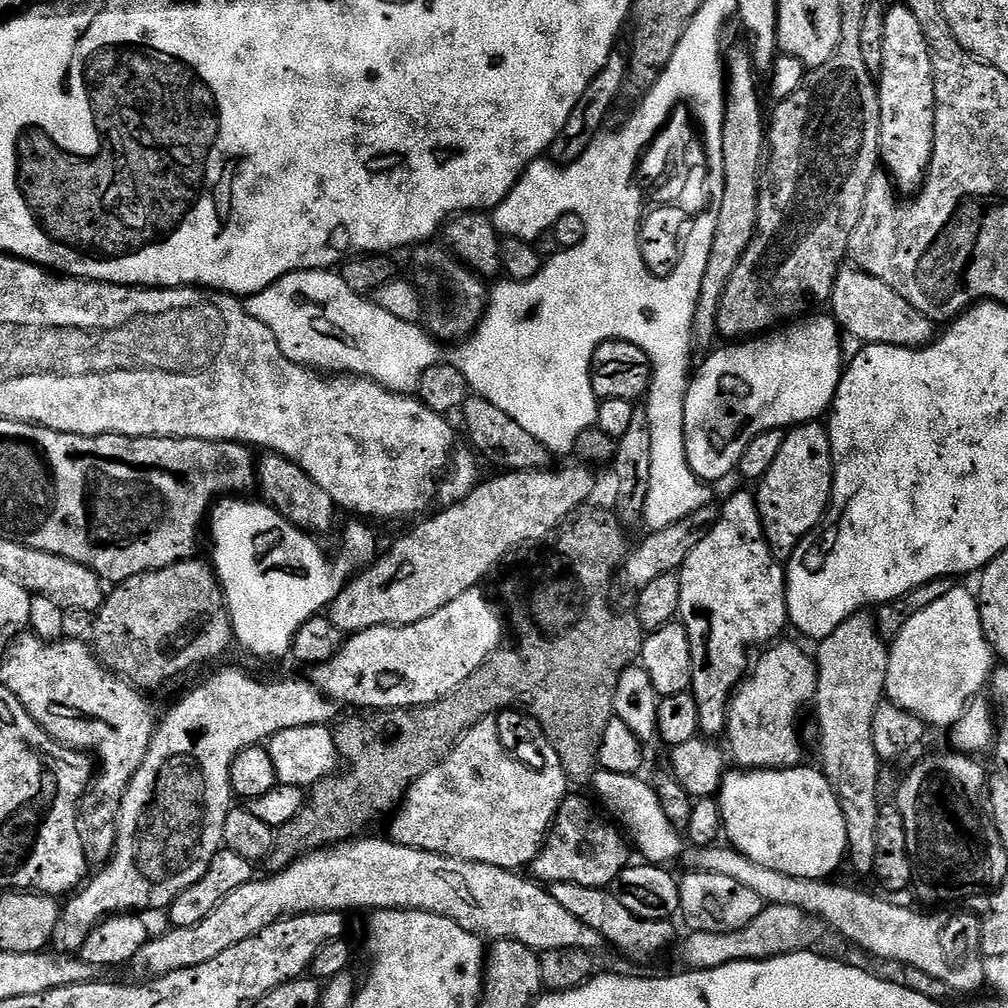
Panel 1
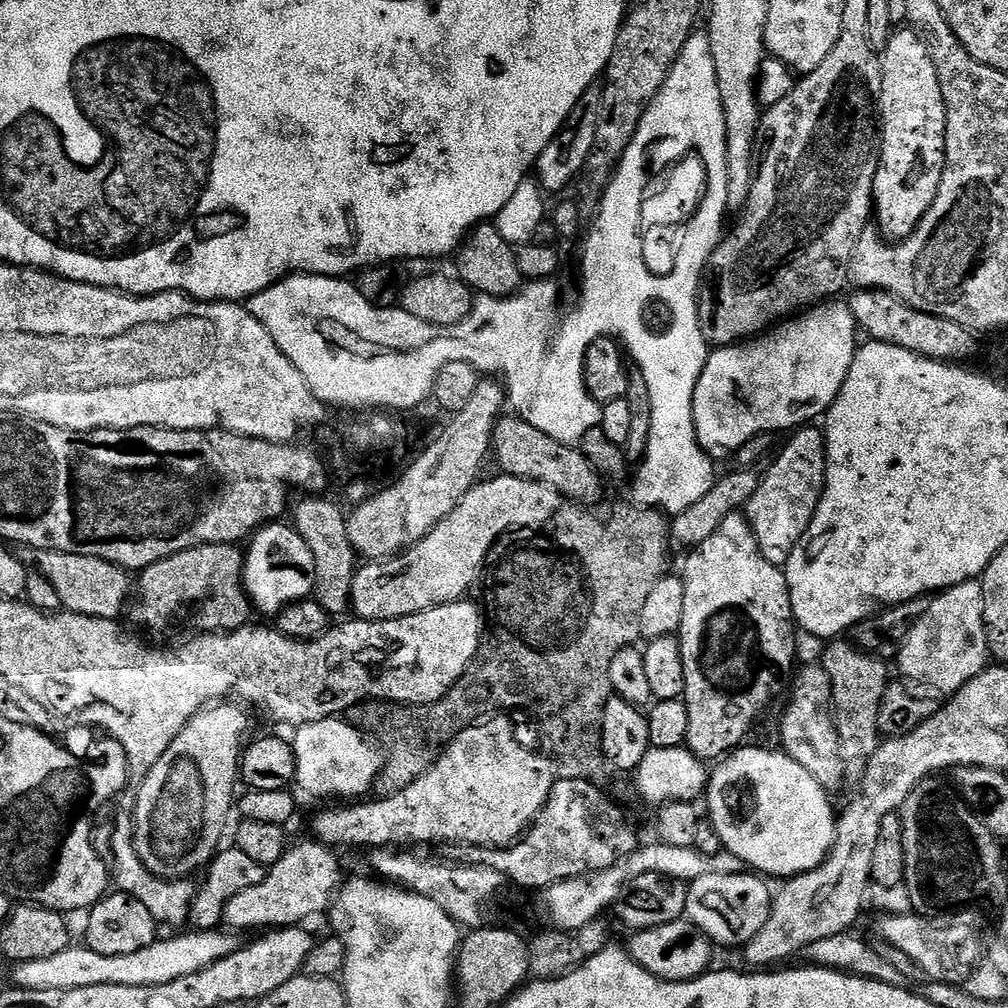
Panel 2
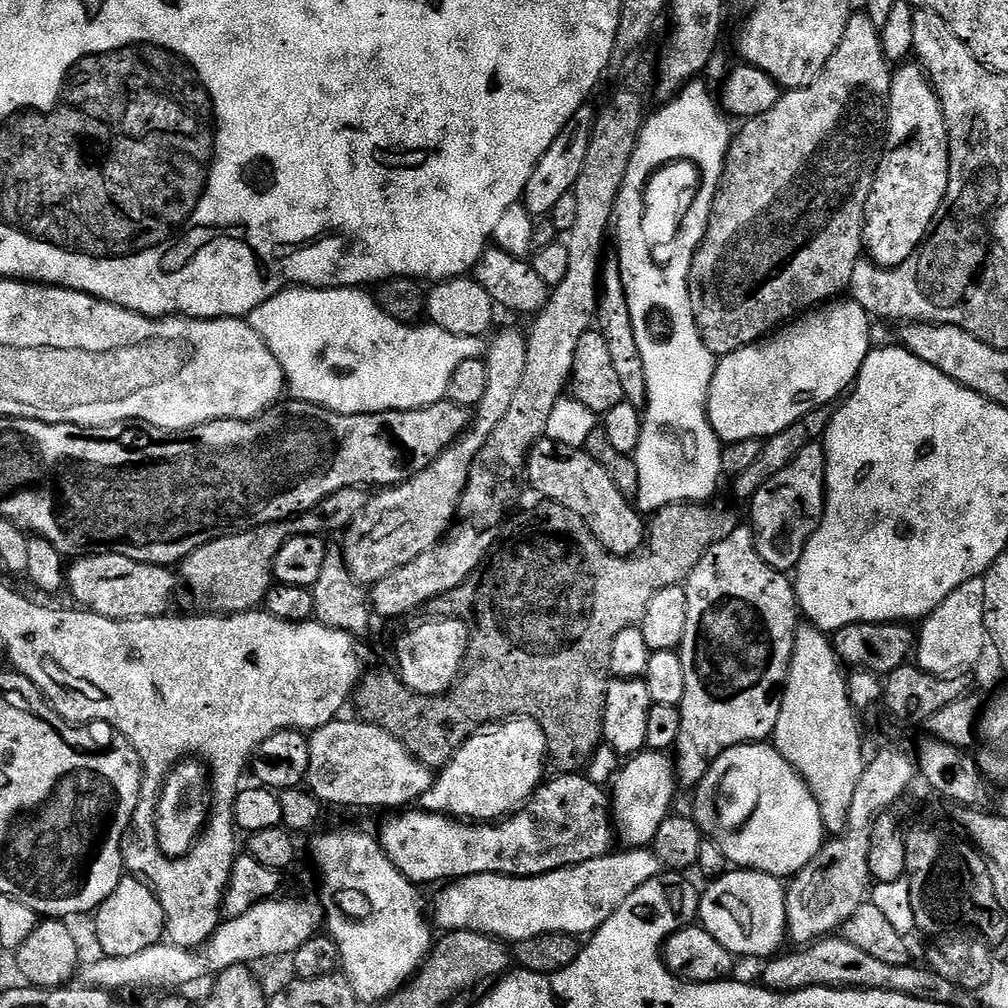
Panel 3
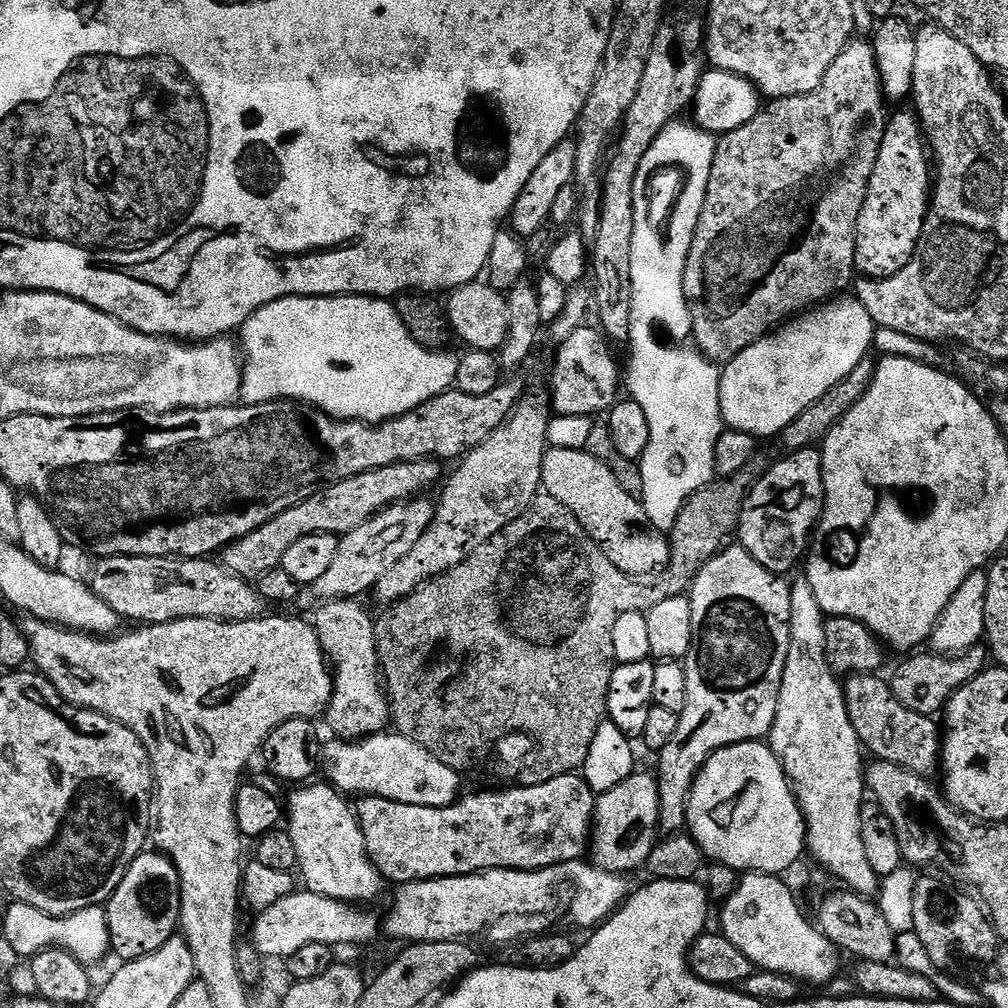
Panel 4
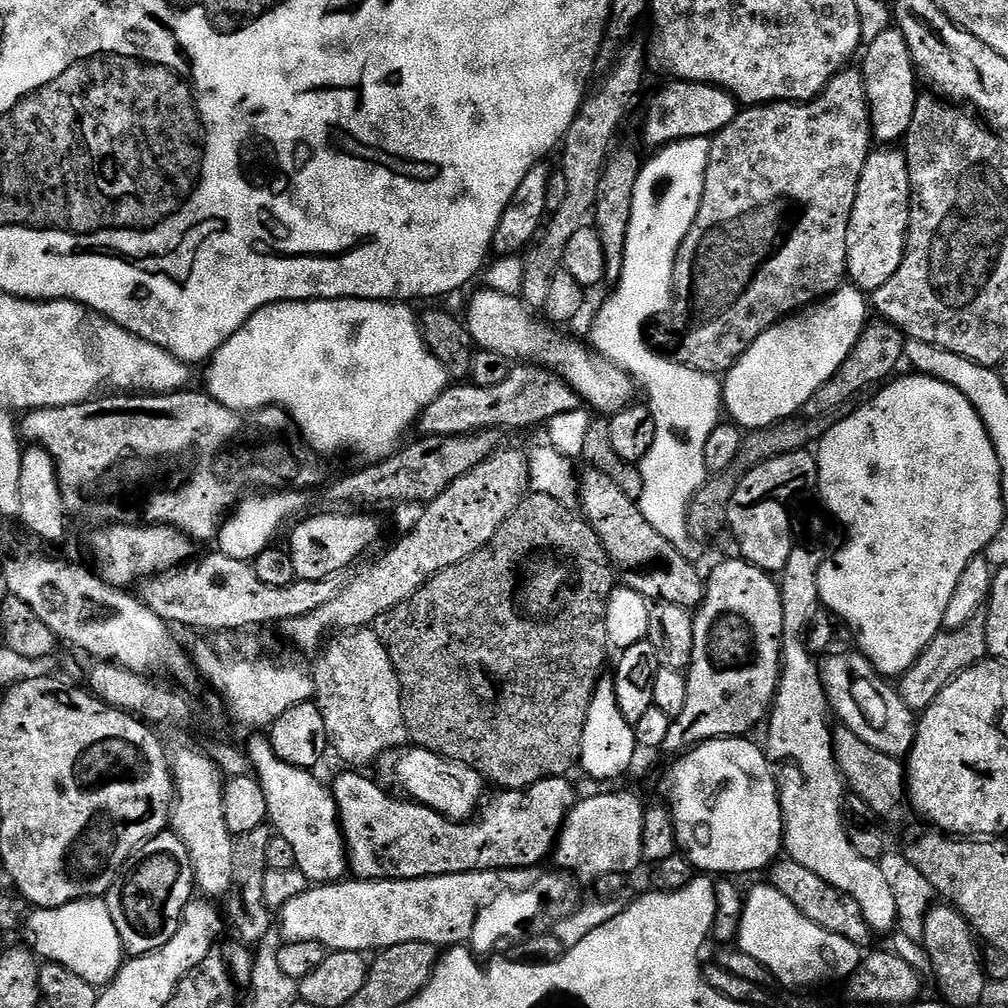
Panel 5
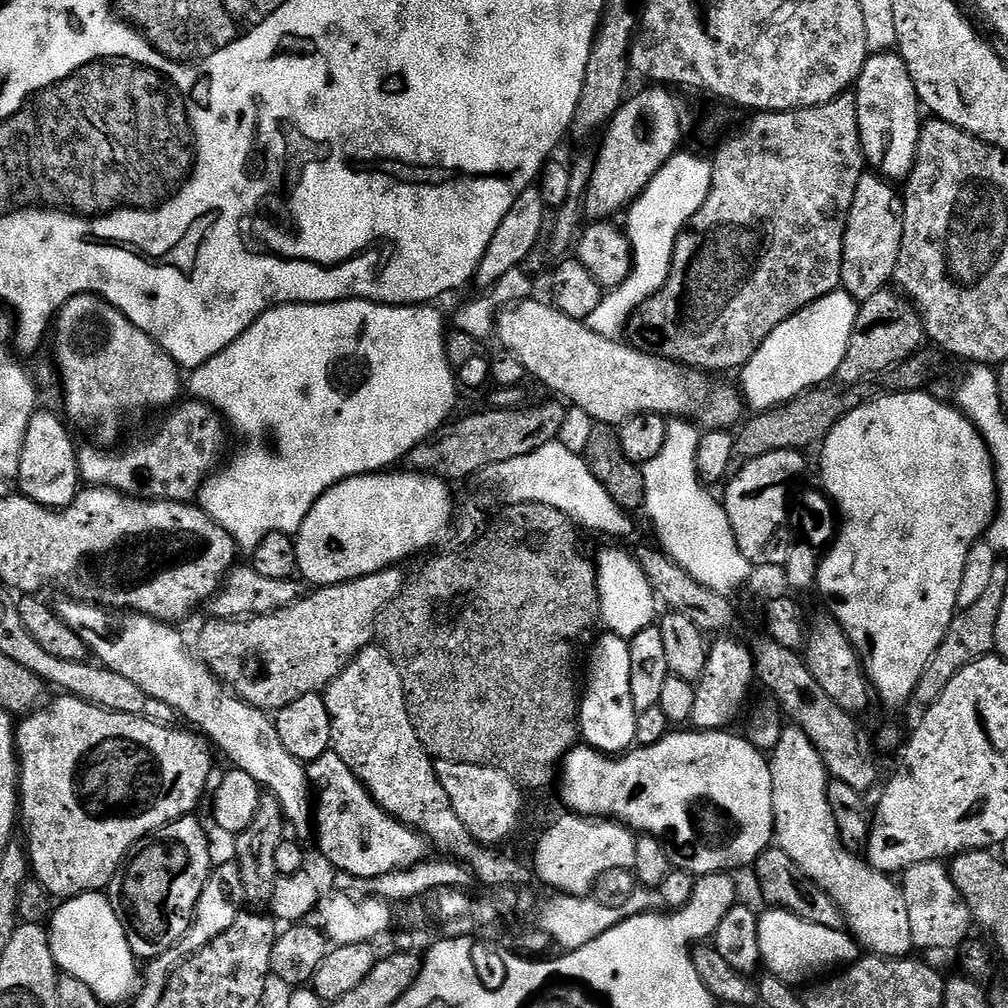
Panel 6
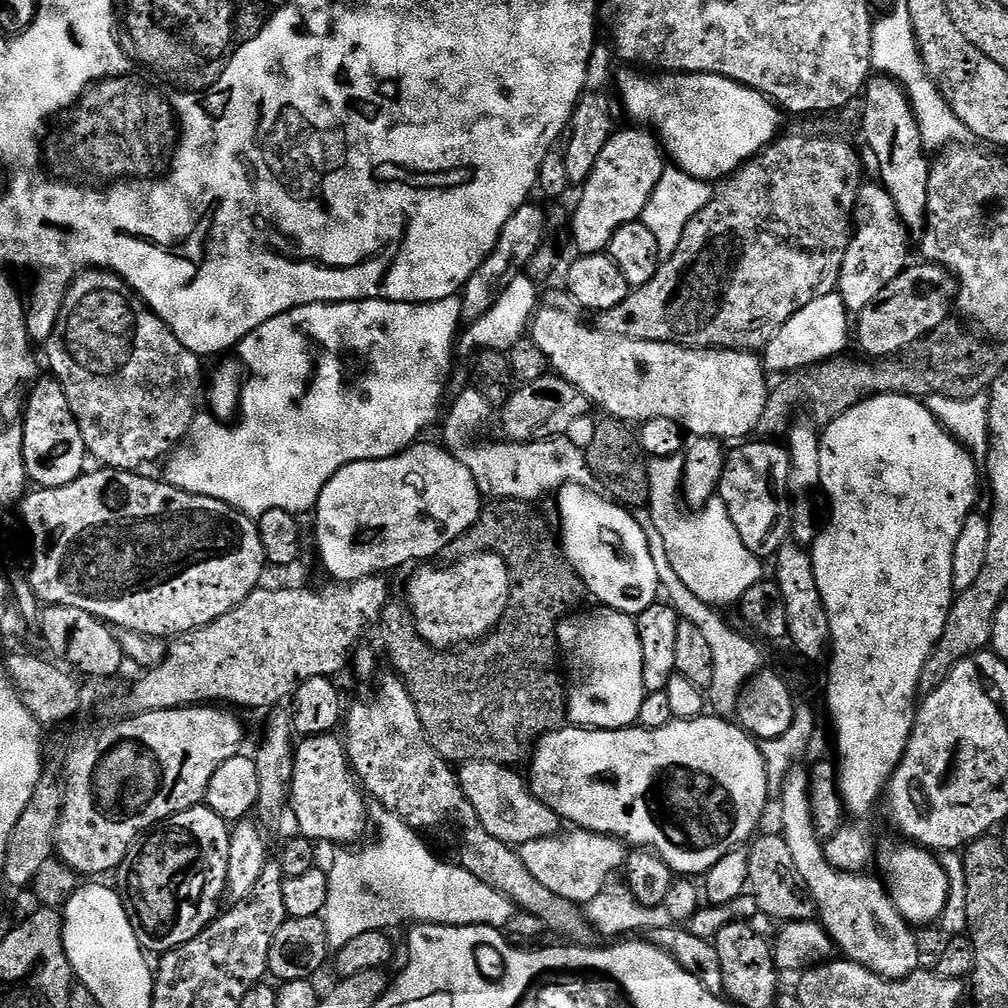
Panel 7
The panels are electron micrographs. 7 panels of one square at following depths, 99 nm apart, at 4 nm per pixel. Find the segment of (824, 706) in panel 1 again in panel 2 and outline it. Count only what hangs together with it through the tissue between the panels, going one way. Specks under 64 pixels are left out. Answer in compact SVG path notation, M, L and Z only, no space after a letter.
M836 638L829 644L832 645L824 652L822 666L832 687L832 714L836 717L840 757L844 763L845 777L849 781L859 782L864 777L870 758L874 758L874 750L878 750L882 743L878 710L882 710L882 698L890 683L889 665L879 656L871 656L847 639Z

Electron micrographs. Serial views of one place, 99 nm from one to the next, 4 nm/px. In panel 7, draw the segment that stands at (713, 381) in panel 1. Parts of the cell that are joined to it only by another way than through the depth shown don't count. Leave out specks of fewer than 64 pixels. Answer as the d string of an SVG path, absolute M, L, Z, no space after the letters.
M831 292L802 306L802 310L792 315L790 322L786 322L786 326L782 326L782 330L770 338L770 342L762 349L764 367L772 374L796 374L841 355L847 349L844 347L848 340L850 344L850 313L843 298L836 292Z

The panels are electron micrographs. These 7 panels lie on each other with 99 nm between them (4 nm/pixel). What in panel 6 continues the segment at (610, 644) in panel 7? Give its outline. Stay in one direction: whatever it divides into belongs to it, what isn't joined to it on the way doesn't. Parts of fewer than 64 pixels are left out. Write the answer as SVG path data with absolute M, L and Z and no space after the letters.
M604 634L588 660L588 685L580 697L580 734L587 747L605 754L623 754L636 744L634 698L630 698L630 643L625 637Z

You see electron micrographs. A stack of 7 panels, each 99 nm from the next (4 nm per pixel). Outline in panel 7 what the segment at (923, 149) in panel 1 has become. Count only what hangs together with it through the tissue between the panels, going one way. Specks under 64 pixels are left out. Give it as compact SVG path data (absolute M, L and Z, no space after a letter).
M861 184L852 241L842 262L838 289L838 295L843 298L849 313L859 314L863 308L870 306L874 297L881 290L886 290L886 286L890 286L890 282L894 282L894 278L898 278L898 274L902 274L904 269L909 267L908 239L910 233L898 214L898 206L894 206L894 198L884 189L883 184Z

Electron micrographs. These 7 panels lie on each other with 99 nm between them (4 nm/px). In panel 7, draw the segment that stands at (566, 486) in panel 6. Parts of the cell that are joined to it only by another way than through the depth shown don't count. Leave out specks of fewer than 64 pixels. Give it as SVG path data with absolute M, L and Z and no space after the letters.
M469 386L453 397L453 404L444 419L444 440L443 445L453 456L460 458L470 474L474 477L474 482L479 488L483 497L490 500L524 500L528 503L539 501L548 492L555 493L568 484L591 487L595 483L594 476L587 464L586 451L571 442L568 436L556 436L553 439L539 440L538 443L514 443L512 441L498 440L498 442L488 442L486 444L476 444L468 448L470 438L476 433L490 418L490 404L487 398L475 388Z

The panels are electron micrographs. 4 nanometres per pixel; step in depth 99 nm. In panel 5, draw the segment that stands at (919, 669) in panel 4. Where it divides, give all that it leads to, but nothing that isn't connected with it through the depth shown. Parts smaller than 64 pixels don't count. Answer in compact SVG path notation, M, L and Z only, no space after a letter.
M981 614L970 618L966 626L944 630L939 636L935 636L930 646L926 646L924 653L914 662L914 666L899 677L898 691L902 702L906 702L906 706L910 706L917 714L923 712L932 705L934 698L938 698L938 694L955 676L985 659L989 655L986 642L987 621L987 615Z

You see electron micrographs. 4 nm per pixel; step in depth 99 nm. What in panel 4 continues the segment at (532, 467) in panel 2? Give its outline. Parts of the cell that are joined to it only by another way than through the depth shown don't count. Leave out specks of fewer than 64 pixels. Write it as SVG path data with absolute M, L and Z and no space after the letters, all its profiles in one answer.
M549 447L544 454L540 482L543 491L558 502L562 502L562 506L566 506L566 510L570 510L570 514L578 518L578 522L590 539L600 547L602 554L606 554L606 558L610 558L610 562L614 562L614 566L618 566L618 570L622 570L627 576L652 578L655 572L663 573L672 563L672 545L669 537L657 530L654 522L650 522L643 503L626 494L626 490L622 488L610 467L604 465L598 458L592 457L585 449Z

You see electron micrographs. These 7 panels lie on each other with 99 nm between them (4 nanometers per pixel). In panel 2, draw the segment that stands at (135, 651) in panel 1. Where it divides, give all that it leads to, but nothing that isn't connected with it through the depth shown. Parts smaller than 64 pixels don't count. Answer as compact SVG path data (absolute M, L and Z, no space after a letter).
M237 545L194 546L154 562L139 576L131 605L132 616L152 632L164 632L175 624L189 628L192 634L237 632L254 616L252 601L244 590L244 552Z

